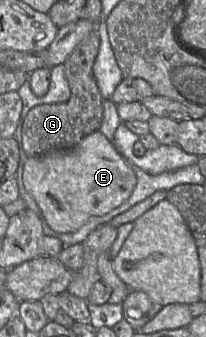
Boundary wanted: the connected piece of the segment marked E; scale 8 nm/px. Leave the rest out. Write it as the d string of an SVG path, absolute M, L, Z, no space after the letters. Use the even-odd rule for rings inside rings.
M100 130L70 149L28 158L23 171L25 190L35 200L50 228L58 233L75 232L90 219L111 212L130 197L136 183L128 161Z

